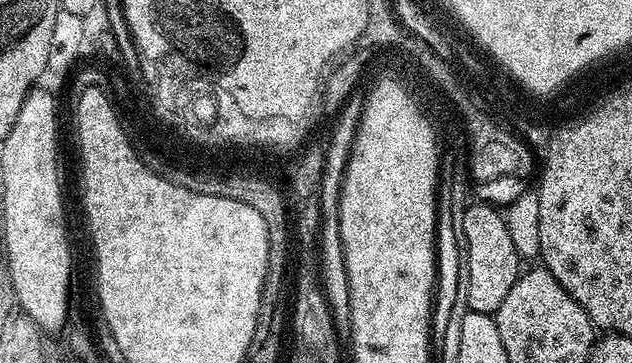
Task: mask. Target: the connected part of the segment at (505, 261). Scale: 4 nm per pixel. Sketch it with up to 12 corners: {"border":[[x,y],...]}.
{"border":[[473,202],[460,213],[463,300],[495,314],[522,257],[504,215]]}

